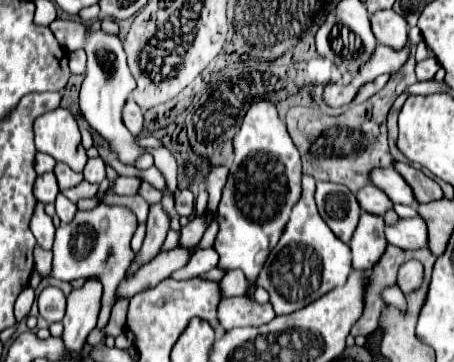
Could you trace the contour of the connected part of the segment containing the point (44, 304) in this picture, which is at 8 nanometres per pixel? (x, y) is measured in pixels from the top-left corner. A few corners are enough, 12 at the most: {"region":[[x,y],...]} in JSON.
{"region":[[46,286],[38,296],[40,316],[62,322],[66,296]]}

